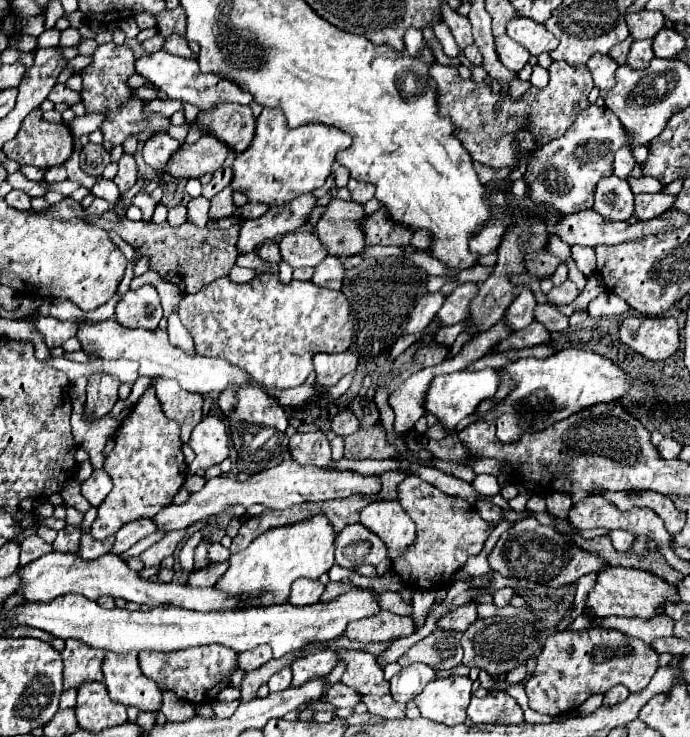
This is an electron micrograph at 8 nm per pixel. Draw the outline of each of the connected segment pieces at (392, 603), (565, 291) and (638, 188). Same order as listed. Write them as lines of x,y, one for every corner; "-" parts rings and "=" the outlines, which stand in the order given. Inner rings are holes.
397,592
377,593
381,609
390,611
399,616
411,616
413,613
412,602
406,602
=
567,279
563,285
553,287
553,289
551,289
551,293
549,293
547,297
549,297
549,301
551,301
551,303
555,303
555,305
569,305
577,295
579,295
577,285
575,285
573,281
569,281
569,279
=
641,177
641,179
629,179
629,185
631,185
631,191
633,193
655,193
655,191
661,191
663,185
653,179
653,177

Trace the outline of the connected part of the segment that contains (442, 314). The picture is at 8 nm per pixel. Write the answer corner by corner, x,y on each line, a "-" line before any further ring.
477,283
457,285
455,291
445,299
445,303
441,305
441,309
437,311
433,321
437,321
439,327
449,327
449,325
465,321
469,303
475,297
475,293
477,293

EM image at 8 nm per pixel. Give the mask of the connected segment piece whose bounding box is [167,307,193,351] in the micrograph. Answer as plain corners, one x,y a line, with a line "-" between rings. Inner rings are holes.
177,307
167,317
167,333
169,333
169,341
175,347
181,347
185,351
193,351
193,341
189,339
189,331
185,331
185,327
181,325
181,321
177,317

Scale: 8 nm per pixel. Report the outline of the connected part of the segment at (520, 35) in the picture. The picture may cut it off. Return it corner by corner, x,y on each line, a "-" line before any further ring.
515,17
507,23
507,31
505,31
513,41
517,41
519,45
523,45
531,55
539,55
545,51
551,51
553,47
557,47
557,39
545,29
545,25
533,23
533,19
527,17

